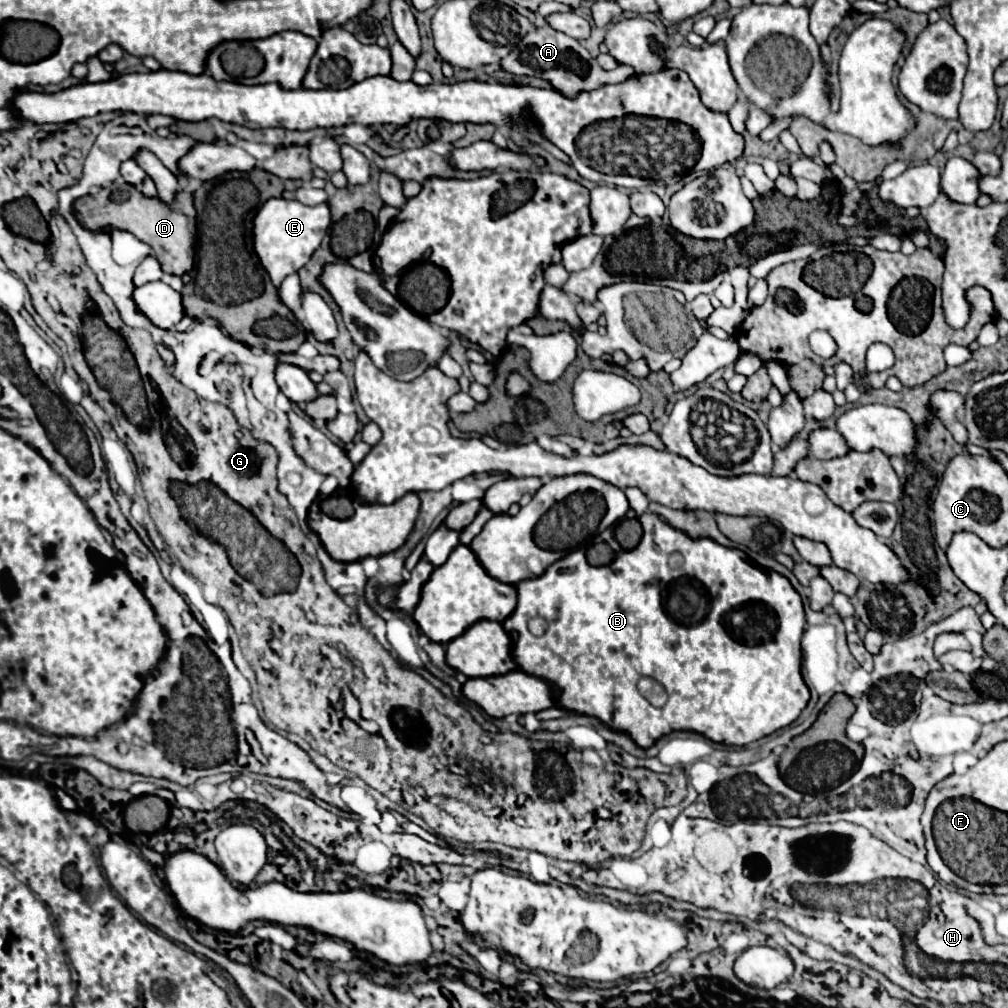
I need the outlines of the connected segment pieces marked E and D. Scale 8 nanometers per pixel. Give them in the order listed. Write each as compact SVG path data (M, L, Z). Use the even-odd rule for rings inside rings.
M269 199L267 203L263 203L263 207L255 215L253 239L255 253L259 255L275 287L279 287L289 273L299 271L311 259L311 255L321 245L321 239L325 237L329 225L331 225L329 203L321 203L315 207L287 199Z
M121 181L121 185L115 185L113 189L101 189L97 195L87 195L79 201L75 201L75 211L79 215L79 221L87 229L125 229L145 241L151 249L153 255L159 259L163 271L173 273L173 275L183 275L193 269L193 243L195 243L195 205L193 205L193 195L185 191L177 191L173 203L163 203L159 197L147 197L143 195L135 185ZM115 189L127 191L127 199L123 203L111 201L111 193Z

